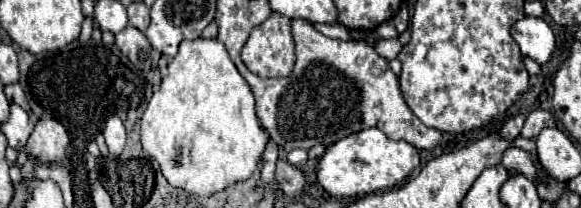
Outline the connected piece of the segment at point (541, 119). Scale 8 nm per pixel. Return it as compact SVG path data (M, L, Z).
M543 109L531 111L527 115L527 119L525 119L523 129L521 129L521 137L535 139L539 135L539 131L545 129L545 127L549 127L549 125L555 125L555 117L549 111L543 111Z

